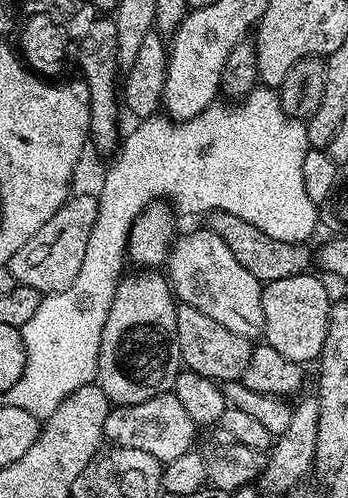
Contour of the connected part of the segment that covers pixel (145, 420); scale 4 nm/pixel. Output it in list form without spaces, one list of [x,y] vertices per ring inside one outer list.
[[[172,392],[151,396],[151,400],[143,400],[143,404],[130,406],[113,406],[105,421],[104,437],[112,445],[123,448],[139,448],[139,452],[147,452],[147,456],[155,456],[159,463],[176,460],[187,451],[194,449],[199,428],[191,420],[183,408],[183,403]]]

